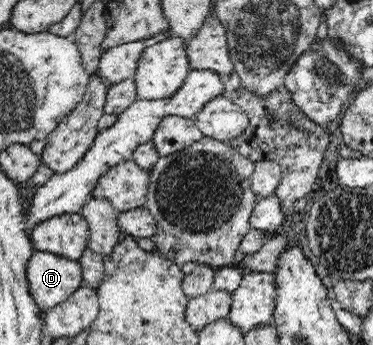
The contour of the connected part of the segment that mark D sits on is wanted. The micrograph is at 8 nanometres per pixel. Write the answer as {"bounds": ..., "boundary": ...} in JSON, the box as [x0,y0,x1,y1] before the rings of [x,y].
{"bounds":[27,251,84,312],"boundary":[[[36,251],[27,267],[31,293],[41,312],[60,304],[84,285],[79,260]]]}

